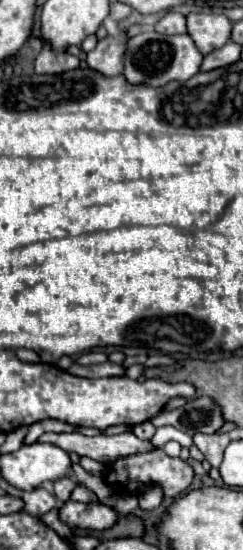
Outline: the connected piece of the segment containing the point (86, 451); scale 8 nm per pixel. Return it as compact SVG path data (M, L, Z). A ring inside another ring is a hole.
M132 432L118 436L84 436L84 434L42 434L38 442L56 444L66 452L74 452L80 456L88 456L102 464L112 464L116 458L126 458L132 454L154 450L148 440L140 440Z

